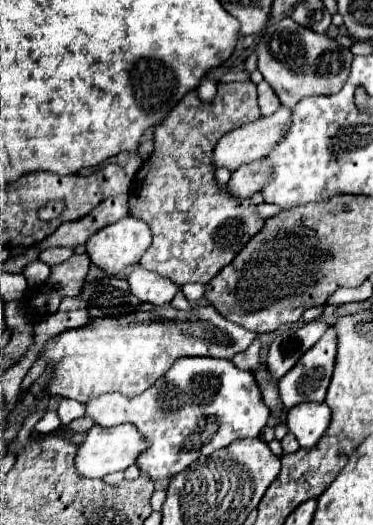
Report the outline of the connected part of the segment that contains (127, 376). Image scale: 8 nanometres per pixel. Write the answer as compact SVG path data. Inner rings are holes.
M142 304L140 310L132 314L98 318L84 328L66 330L54 338L40 356L48 356L48 364L54 364L48 392L84 404L88 398L108 392L120 392L130 398L142 394L152 382L156 382L156 378L162 378L170 370L176 358L208 356L232 360L256 338L256 332L226 320L212 306L198 306L190 312L182 312L172 306Z

